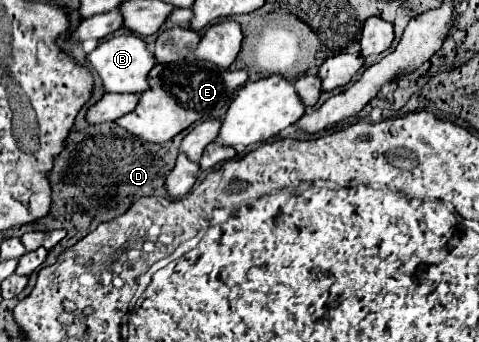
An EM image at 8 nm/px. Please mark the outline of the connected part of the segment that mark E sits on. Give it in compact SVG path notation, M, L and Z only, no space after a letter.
M188 59L184 63L158 63L148 73L150 89L140 95L132 113L116 119L116 125L144 141L164 143L200 119L216 119L218 113L232 101L234 91L242 87L246 79L246 71L220 69L210 61Z

